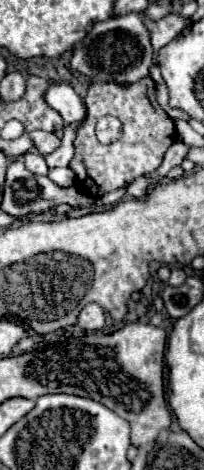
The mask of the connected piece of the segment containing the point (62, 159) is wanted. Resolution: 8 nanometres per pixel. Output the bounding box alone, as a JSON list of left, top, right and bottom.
[46,118,86,168]

